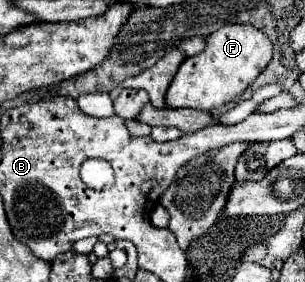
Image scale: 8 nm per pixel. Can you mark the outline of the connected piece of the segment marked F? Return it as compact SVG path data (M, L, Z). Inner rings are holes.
M223 26L215 34L207 36L207 48L187 58L165 96L169 108L195 108L195 110L215 110L241 96L257 76L267 68L273 54L271 40L253 26Z

